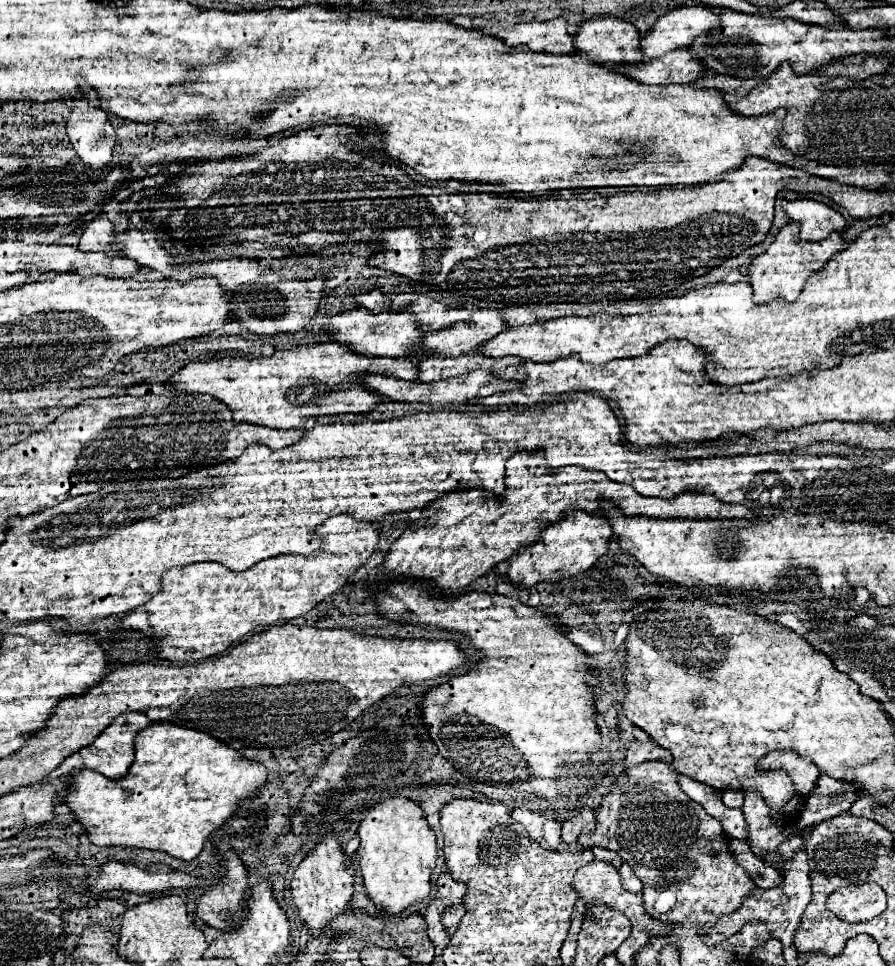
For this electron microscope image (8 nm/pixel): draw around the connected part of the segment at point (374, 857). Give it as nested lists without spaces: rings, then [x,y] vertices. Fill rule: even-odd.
[[[387,798],[377,802],[361,820],[361,846],[357,850],[367,894],[377,908],[399,914],[411,904],[427,900],[431,892],[431,872],[435,868],[435,832],[429,828],[421,806],[409,798]]]

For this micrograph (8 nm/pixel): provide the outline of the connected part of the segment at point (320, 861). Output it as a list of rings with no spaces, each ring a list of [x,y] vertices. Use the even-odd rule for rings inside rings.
[[[335,834],[323,836],[317,846],[309,850],[309,854],[301,860],[291,880],[291,892],[299,918],[311,930],[311,934],[319,934],[323,926],[327,926],[337,914],[351,906],[349,900],[353,894],[353,876],[355,864],[351,856],[343,852],[343,846],[337,842]]]

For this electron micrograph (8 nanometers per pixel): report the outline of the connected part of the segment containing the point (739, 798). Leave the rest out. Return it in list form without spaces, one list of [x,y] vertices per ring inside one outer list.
[[[723,790],[721,800],[729,808],[741,808],[743,806],[743,792],[739,792],[739,790]]]

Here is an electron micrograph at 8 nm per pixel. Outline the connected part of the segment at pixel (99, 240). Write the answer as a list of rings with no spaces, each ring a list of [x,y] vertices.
[[[97,214],[93,216],[79,240],[79,248],[83,252],[107,252],[107,254],[117,254],[121,248],[115,242],[115,232],[113,224],[109,222],[107,214]]]

